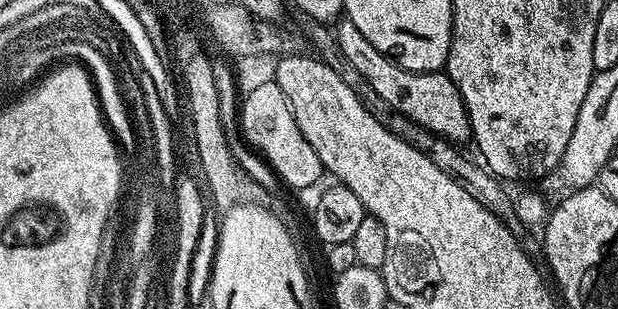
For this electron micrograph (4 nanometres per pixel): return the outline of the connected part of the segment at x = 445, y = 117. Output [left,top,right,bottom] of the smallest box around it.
[333,19,471,143]

